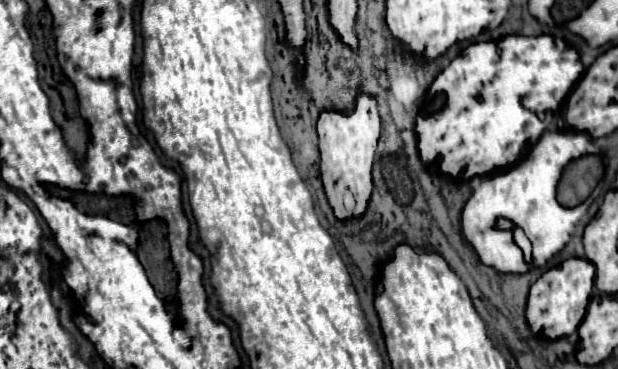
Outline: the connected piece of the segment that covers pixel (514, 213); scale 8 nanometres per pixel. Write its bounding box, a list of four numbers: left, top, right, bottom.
[461,131,599,273]

